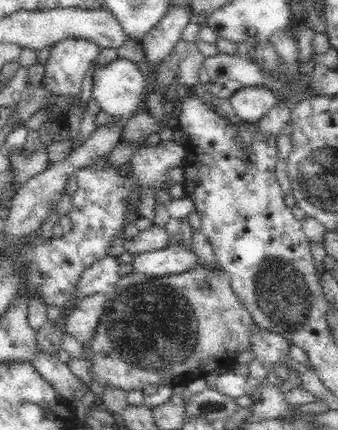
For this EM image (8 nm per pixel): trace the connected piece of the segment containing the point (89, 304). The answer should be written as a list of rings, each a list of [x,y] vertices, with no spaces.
[[[101,292],[85,297],[71,312],[66,334],[77,339],[81,345],[88,344],[95,335],[101,314],[106,309],[106,302],[106,294]]]

